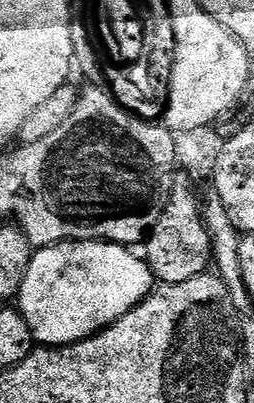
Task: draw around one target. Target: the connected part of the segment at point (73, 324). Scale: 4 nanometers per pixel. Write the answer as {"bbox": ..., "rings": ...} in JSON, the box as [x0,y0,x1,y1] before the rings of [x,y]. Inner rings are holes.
{"bbox":[17,240,156,346],"rings":[[[81,240],[51,244],[40,248],[29,262],[25,282],[17,297],[17,310],[25,318],[36,341],[43,346],[75,344],[117,322],[129,310],[133,310],[156,287],[155,275],[142,255],[134,256],[130,247],[122,244],[108,244],[102,240]]]}

